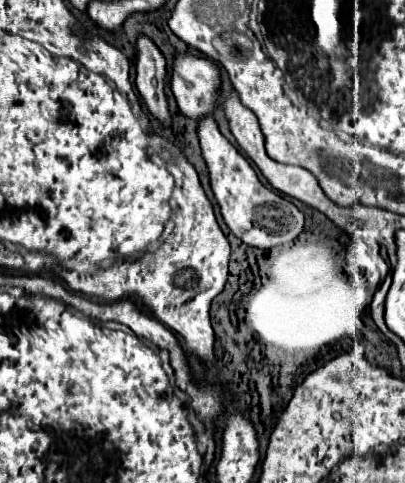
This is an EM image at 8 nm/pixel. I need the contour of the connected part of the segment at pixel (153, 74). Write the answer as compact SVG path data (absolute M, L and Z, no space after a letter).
M140 34L136 40L136 52L136 88L148 110L164 124L170 124L170 112L164 94L166 60L158 46L144 34Z

